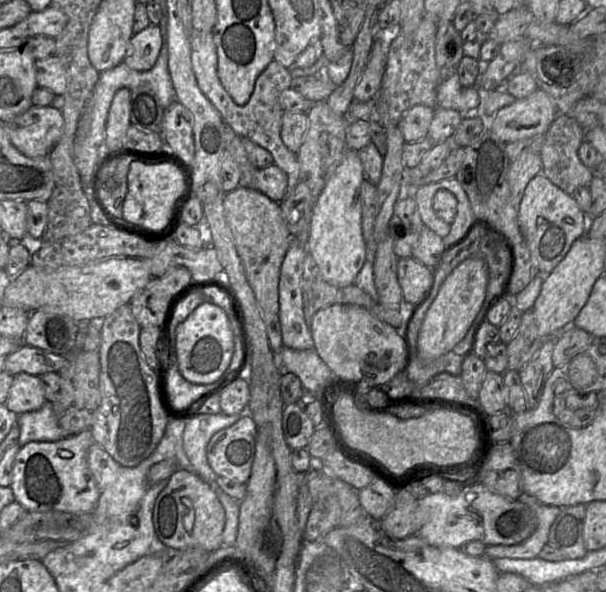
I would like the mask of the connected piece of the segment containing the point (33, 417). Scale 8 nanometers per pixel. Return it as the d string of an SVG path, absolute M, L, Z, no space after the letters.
M49 401L39 410L20 414L16 423L20 428L17 444L21 447L32 441L55 442L68 437L58 424L52 403Z

